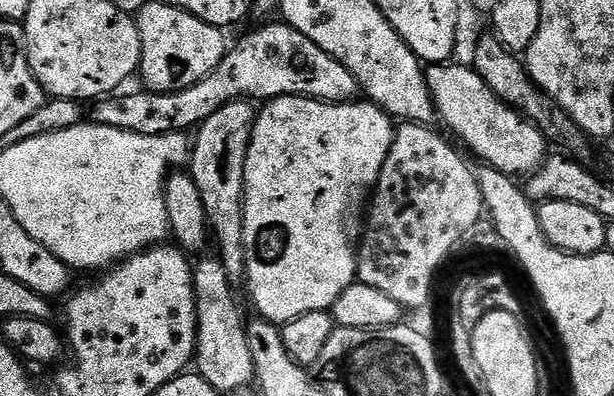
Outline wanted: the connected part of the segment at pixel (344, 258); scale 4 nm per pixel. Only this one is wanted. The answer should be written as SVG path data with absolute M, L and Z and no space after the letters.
M270 98L256 111L253 135L245 161L245 277L249 298L258 315L274 324L284 324L303 316L303 312L332 311L335 300L357 277L357 247L363 233L363 215L371 198L371 191L379 180L379 172L391 152L394 119L368 100L351 102L320 102L314 98Z

